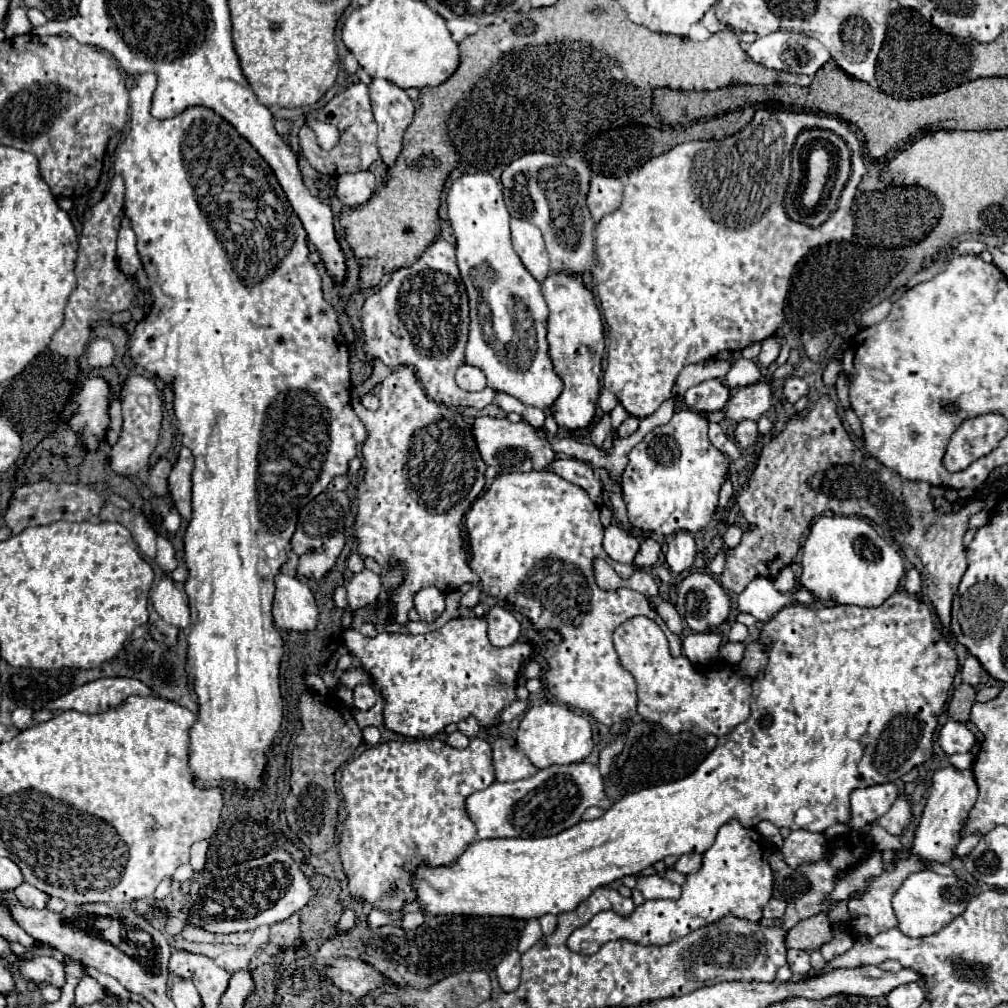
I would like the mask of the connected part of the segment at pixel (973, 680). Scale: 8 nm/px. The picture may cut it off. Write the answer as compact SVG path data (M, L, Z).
M969 655L963 663L963 669L961 669L961 677L963 677L963 683L969 683L973 687L981 687L989 681L989 673L981 667L981 663Z

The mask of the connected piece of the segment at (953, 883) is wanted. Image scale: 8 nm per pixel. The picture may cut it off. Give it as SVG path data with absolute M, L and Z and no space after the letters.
M929 869L911 873L897 893L893 895L893 913L897 917L897 929L907 937L933 935L961 915L971 899L971 887L959 877L943 877Z

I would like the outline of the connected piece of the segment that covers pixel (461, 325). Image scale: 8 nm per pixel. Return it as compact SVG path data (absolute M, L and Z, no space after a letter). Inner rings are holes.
M437 237L411 267L393 271L389 283L381 287L379 293L367 297L361 309L361 323L369 355L389 367L411 363L433 401L477 409L493 403L493 389L483 389L479 403L477 393L467 393L455 383L455 371L463 363L469 309L453 243Z

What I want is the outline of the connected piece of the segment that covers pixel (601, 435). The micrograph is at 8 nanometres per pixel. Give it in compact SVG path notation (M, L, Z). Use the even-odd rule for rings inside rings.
M601 417L601 421L597 421L591 431L589 431L589 441L595 445L595 447L603 447L603 441L607 439L611 431L611 419L609 417Z

